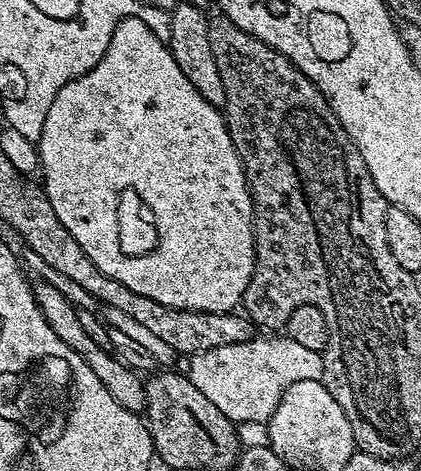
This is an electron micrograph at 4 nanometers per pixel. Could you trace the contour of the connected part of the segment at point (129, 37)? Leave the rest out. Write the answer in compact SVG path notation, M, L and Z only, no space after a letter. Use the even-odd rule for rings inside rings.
M134 17L122 18L99 64L95 64L95 68L91 68L86 74L59 88L59 96L55 96L47 112L47 120L43 120L43 132L39 139L39 170L40 173L45 173L43 191L49 198L55 215L62 222L63 228L77 241L88 258L97 258L97 262L101 262L101 271L106 276L117 278L122 284L133 288L139 282L137 270L153 270L156 266L159 270L181 270L181 274L189 274L189 298L181 298L181 310L228 314L242 305L245 289L253 271L253 201L249 195L249 185L245 182L241 161L235 152L235 144L231 144L231 136L225 127L222 111L207 100L203 100L199 92L195 92L193 85L187 81L187 76L183 76L179 64L175 64L175 56L169 51L168 45L159 36L155 36L155 32L151 32L147 24L143 24L143 20ZM124 190L130 190L149 209L149 214L153 217L153 226L157 229L157 247L150 254L141 254L132 261L129 258L119 258L119 248L115 244L101 246L101 238L109 243L116 239L119 226L116 222L117 209L121 206L120 198ZM185 230L225 230L225 238L217 234L214 238L201 238L197 243L189 242L186 246L177 246L177 238L183 237Z

